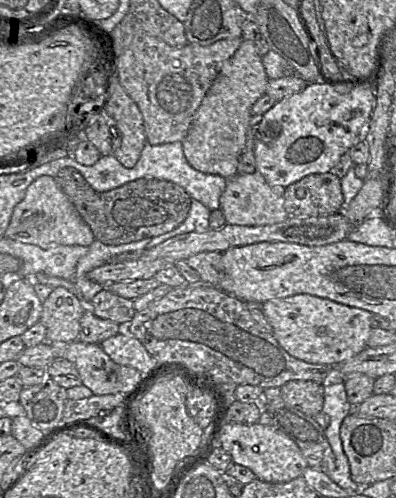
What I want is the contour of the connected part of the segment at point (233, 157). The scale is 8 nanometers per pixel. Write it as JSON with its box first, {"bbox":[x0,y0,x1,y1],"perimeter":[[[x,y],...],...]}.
{"bbox":[182,40,268,179],"perimeter":[[[243,40],[236,52],[222,64],[182,141],[184,156],[194,169],[220,175],[225,179],[238,174],[239,156],[245,146],[252,119],[251,108],[266,93],[268,82],[262,57],[255,44],[250,40]]]}

